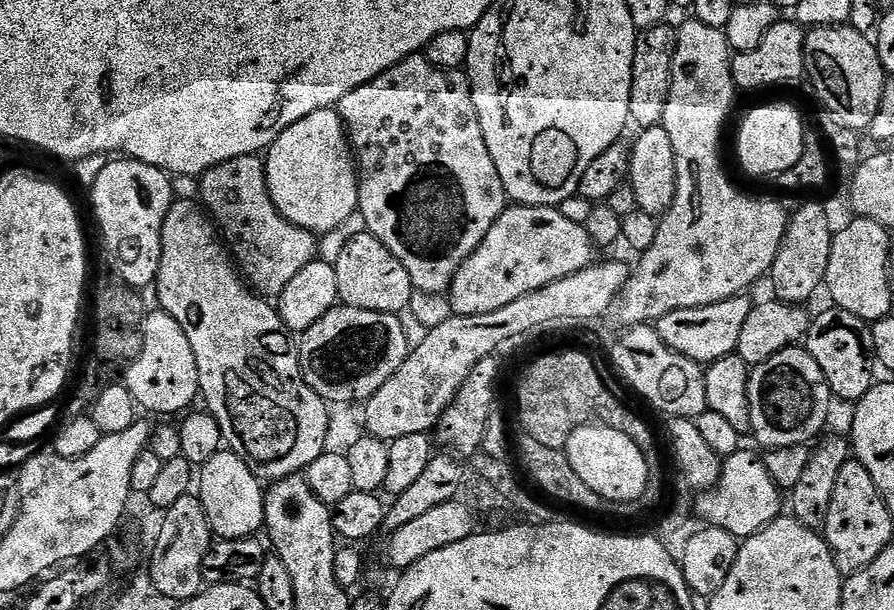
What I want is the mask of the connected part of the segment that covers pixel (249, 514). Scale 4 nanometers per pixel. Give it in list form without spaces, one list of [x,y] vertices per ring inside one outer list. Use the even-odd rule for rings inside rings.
[[[219,452],[202,465],[196,480],[196,490],[197,486],[201,504],[199,507],[213,537],[220,540],[247,540],[255,537],[256,531],[263,529],[263,489],[252,472],[232,453]]]

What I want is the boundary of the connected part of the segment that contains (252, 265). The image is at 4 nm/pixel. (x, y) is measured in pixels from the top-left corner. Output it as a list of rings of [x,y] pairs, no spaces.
[[[259,155],[243,156],[205,172],[198,184],[199,203],[206,209],[223,239],[229,245],[233,244],[231,255],[253,293],[264,298],[279,297],[294,276],[317,259],[317,239],[289,226],[272,205],[264,177],[264,160]]]

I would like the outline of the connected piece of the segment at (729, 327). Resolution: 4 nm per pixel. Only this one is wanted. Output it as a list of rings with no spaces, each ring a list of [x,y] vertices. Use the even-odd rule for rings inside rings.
[[[741,294],[710,306],[671,312],[655,321],[654,330],[660,335],[660,341],[672,352],[694,360],[701,366],[709,366],[735,353],[738,334],[742,334],[742,326],[746,326],[746,318],[754,307],[753,301],[748,301],[748,298]]]

